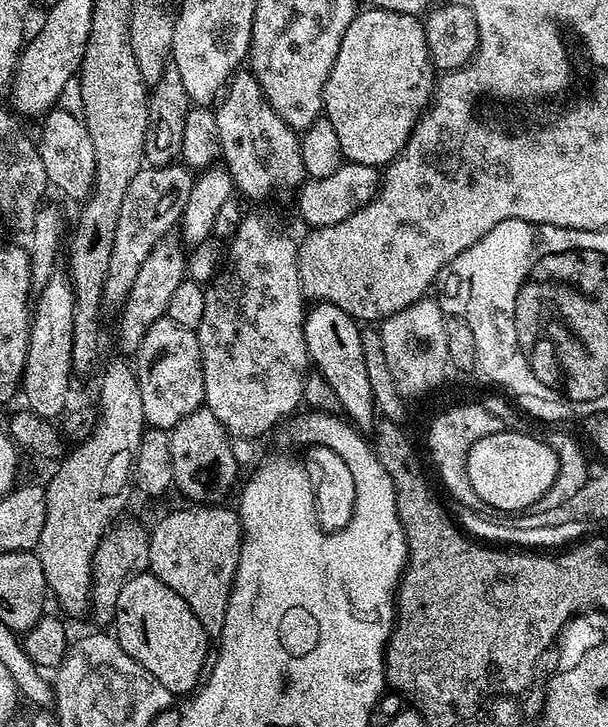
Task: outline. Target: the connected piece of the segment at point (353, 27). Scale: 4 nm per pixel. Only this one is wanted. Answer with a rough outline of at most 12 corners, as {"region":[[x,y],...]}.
{"region":[[357,11],[324,83],[345,161],[380,168],[434,87],[417,17]]}

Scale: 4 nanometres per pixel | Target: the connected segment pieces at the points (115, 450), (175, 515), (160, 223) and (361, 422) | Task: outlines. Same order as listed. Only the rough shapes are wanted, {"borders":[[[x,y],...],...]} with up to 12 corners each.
{"borders":[[[129,361],[92,432],[46,480],[34,549],[65,617],[92,607],[92,556],[128,504],[146,427]],[[184,506],[148,537],[148,568],[219,637],[242,529]],[[146,166],[122,198],[103,303],[123,305],[175,231],[193,173]],[[313,303],[309,361],[357,429],[378,413],[362,328],[346,310]]]}

